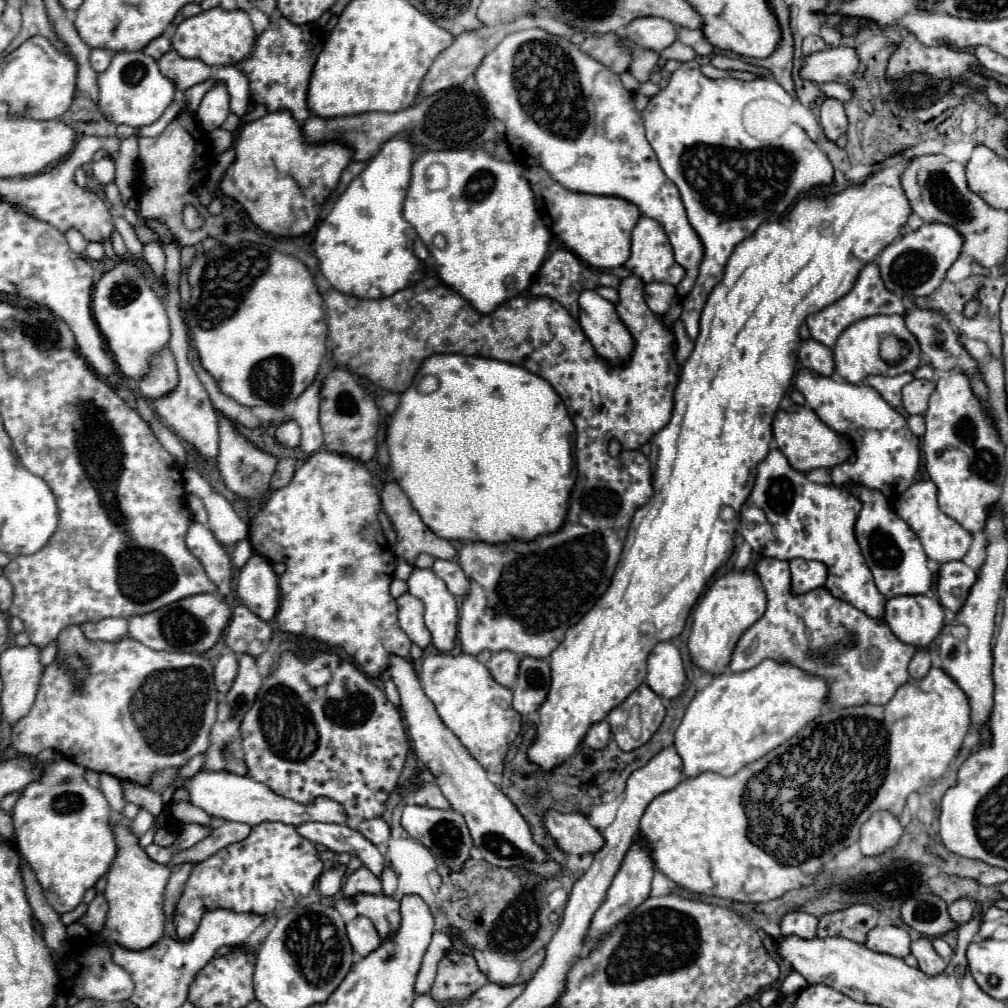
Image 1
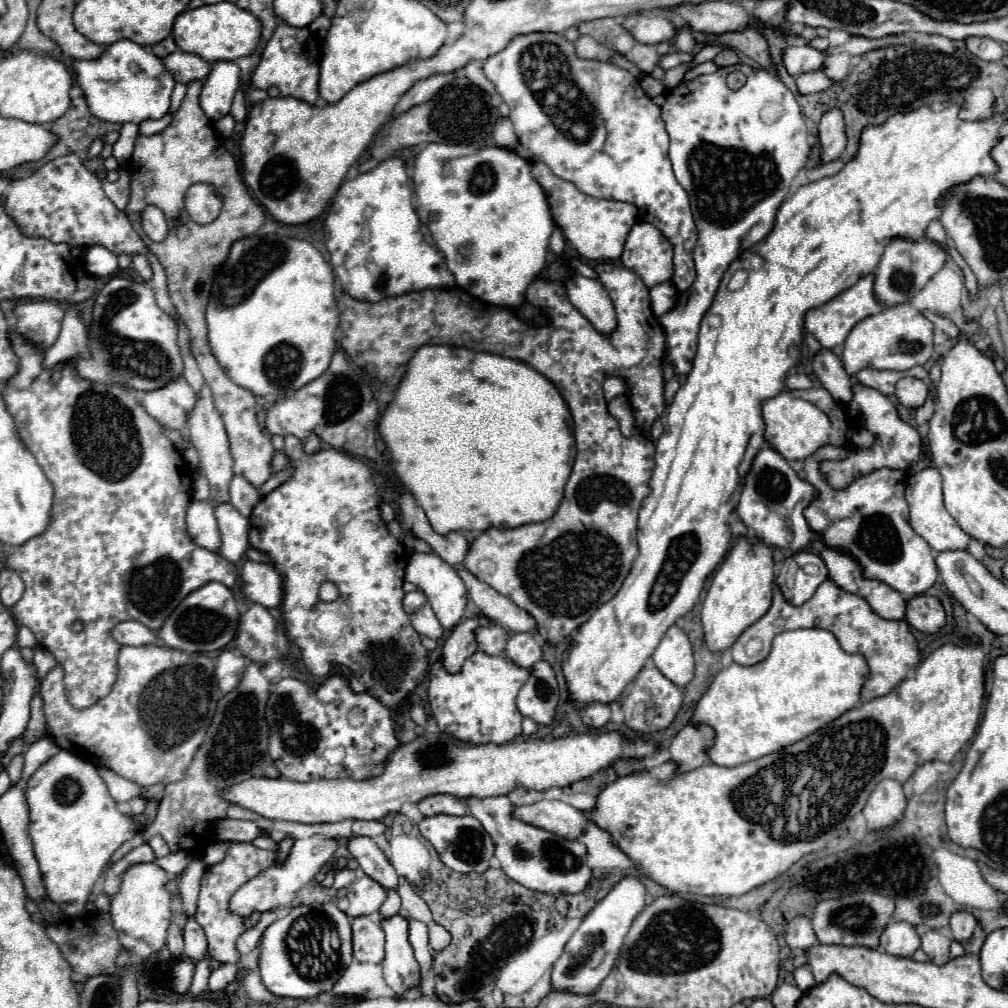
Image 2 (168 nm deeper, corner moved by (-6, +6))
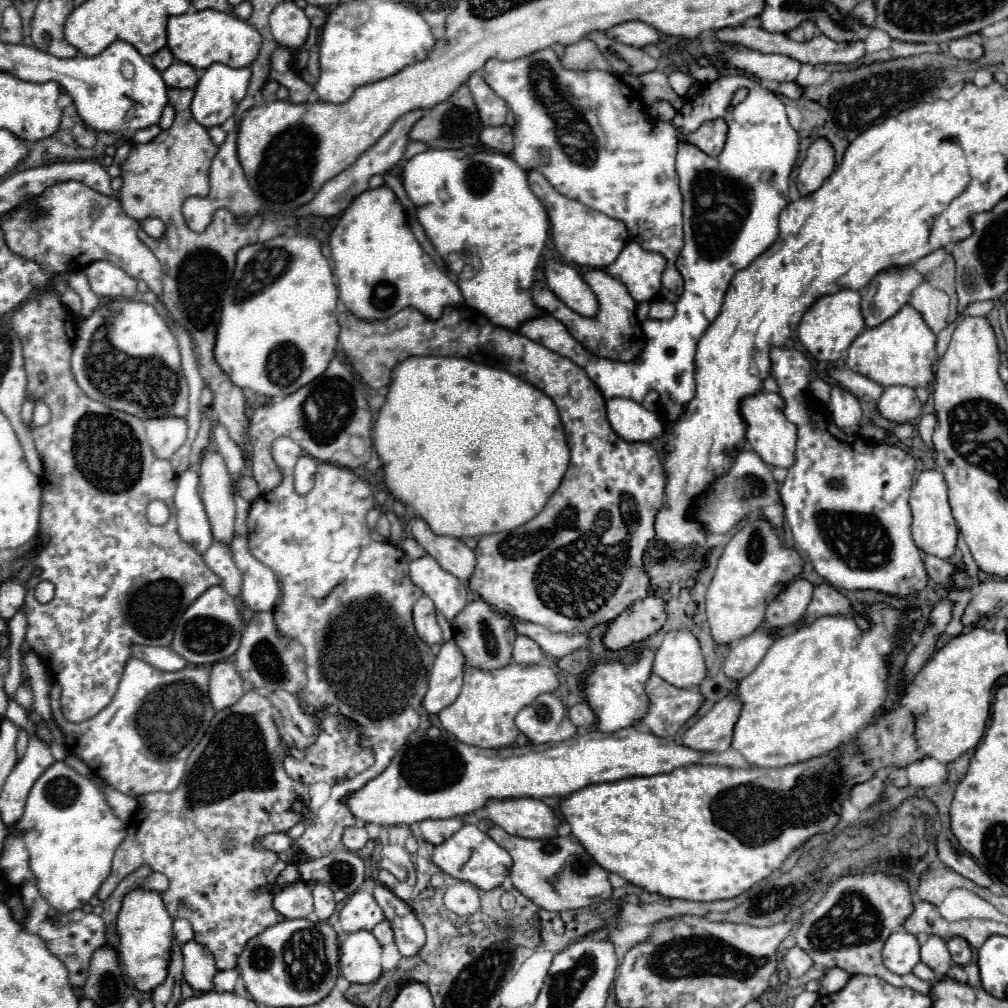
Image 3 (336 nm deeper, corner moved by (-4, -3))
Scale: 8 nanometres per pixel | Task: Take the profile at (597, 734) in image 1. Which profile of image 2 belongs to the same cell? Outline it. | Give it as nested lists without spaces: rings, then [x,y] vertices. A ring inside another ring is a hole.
[[[589,703],[587,707],[581,709],[581,719],[585,725],[593,727],[593,729],[601,729],[605,727],[605,723],[609,721],[611,709],[605,703]]]

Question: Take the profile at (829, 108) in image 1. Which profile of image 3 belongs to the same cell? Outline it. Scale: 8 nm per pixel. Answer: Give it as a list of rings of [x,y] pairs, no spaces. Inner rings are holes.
[[[817,138],[807,150],[807,158],[799,168],[797,188],[801,196],[815,192],[835,170],[835,150],[827,138]]]

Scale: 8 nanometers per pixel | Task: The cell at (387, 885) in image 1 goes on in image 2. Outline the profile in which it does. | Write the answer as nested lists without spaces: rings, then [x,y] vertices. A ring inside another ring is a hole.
[[[389,889],[387,901],[385,901],[385,903],[381,905],[381,909],[379,909],[379,919],[389,919],[391,915],[401,913],[399,909],[401,909],[401,899],[399,899],[399,895],[395,893],[395,889]]]

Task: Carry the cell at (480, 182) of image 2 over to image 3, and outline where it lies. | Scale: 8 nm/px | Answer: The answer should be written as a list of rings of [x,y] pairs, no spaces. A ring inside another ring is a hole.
[[[429,148],[405,164],[403,186],[417,208],[417,220],[441,258],[447,258],[451,252],[461,252],[465,244],[469,244],[466,248],[477,250],[483,264],[481,270],[473,278],[457,282],[467,306],[485,314],[491,324],[509,330],[517,330],[517,324],[543,314],[533,304],[531,286],[535,282],[535,270],[549,238],[549,218],[541,200],[537,200],[529,188],[527,172],[521,170],[511,156],[499,152],[479,152],[467,156],[459,150]]]

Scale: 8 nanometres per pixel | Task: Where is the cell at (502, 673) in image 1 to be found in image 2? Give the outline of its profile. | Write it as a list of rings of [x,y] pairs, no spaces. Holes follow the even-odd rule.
[[[513,633],[507,641],[505,655],[513,663],[517,663],[519,667],[531,669],[537,661],[541,661],[543,651],[541,651],[541,643],[535,635],[531,635],[531,633]]]

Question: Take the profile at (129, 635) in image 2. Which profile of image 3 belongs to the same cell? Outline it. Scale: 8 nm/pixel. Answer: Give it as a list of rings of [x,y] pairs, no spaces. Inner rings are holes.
[[[133,644],[131,646],[131,656],[139,658],[159,670],[165,672],[175,672],[185,668],[187,664],[181,660],[181,656],[177,656],[171,648],[165,646],[143,646],[143,644]]]

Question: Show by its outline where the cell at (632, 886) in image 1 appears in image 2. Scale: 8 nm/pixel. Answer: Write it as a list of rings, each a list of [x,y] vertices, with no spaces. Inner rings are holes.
[[[623,877],[597,905],[589,911],[589,915],[581,921],[579,929],[567,941],[563,955],[553,965],[551,987],[553,991],[561,993],[575,993],[575,995],[591,995],[599,989],[601,981],[609,975],[619,957],[623,937],[627,935],[633,919],[643,911],[645,905],[645,887],[637,877]]]

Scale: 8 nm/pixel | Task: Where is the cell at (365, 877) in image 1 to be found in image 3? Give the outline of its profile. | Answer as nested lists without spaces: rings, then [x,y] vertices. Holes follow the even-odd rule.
[[[355,892],[343,906],[339,914],[341,928],[345,932],[355,932],[355,930],[371,930],[375,928],[381,920],[385,920],[385,914],[381,912],[377,900],[369,892]]]

